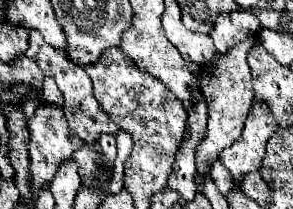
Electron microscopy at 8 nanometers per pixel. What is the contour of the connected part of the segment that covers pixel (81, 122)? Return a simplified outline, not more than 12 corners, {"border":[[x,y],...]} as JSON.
{"border":[[29,31],[25,55],[57,81],[69,129],[85,143],[117,133],[89,75]]}

